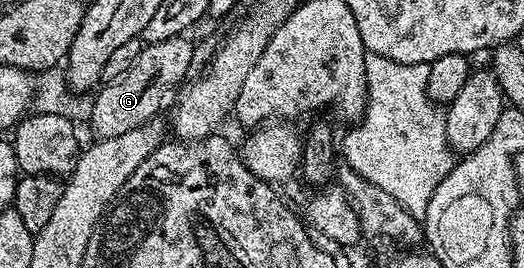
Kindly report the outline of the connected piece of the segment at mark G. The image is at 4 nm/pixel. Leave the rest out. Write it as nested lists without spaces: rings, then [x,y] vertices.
[[[184,35],[161,39],[161,43],[144,44],[141,55],[137,55],[137,63],[133,63],[133,67],[129,67],[125,75],[106,82],[94,94],[89,126],[91,125],[96,138],[125,135],[125,131],[144,128],[150,122],[147,121],[150,117],[155,117],[162,111],[163,104],[167,100],[170,102],[176,90],[184,84],[183,76],[191,73],[196,42],[189,38],[190,36]]]

